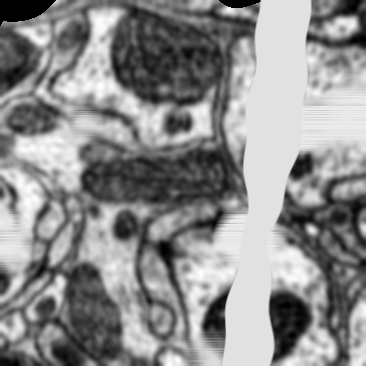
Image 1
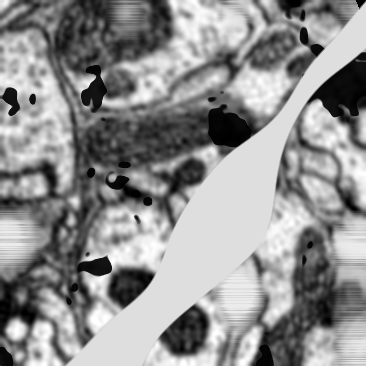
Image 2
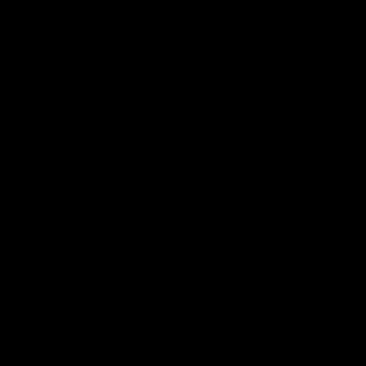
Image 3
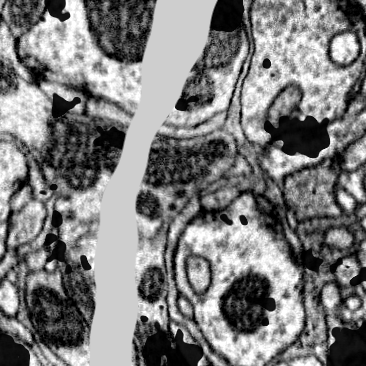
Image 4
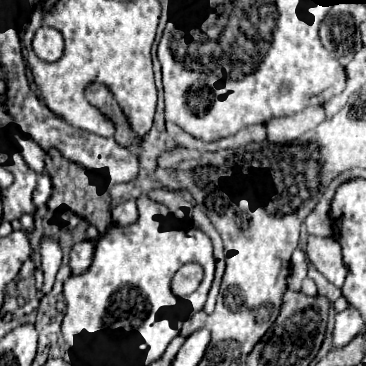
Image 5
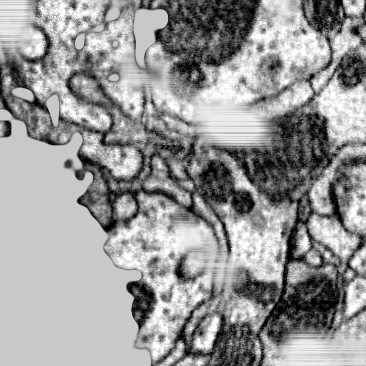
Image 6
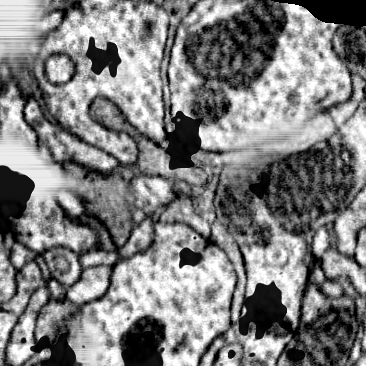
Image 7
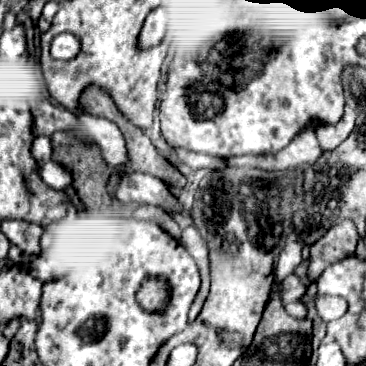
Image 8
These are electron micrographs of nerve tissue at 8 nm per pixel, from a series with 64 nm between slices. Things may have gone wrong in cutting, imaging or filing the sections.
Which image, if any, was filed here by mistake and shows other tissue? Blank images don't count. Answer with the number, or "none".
none

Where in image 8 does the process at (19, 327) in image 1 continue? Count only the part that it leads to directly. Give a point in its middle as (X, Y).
(331, 361)

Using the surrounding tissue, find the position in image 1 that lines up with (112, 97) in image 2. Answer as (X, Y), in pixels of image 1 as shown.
(183, 131)

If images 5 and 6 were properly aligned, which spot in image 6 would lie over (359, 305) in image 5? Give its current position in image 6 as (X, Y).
(363, 276)

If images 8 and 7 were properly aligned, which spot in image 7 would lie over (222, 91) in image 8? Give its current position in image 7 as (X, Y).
(226, 84)

